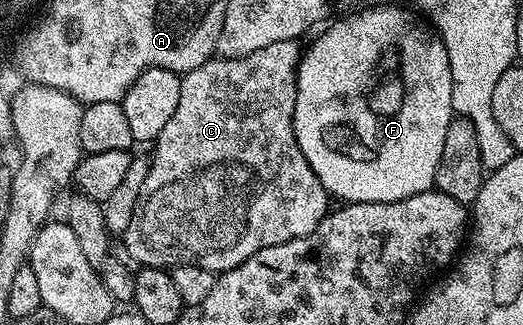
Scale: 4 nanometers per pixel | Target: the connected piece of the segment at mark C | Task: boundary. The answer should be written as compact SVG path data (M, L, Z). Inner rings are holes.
M286 40L285 42L273 42L273 46L265 46L261 50L253 50L253 54L248 56L212 58L206 60L201 66L197 66L197 70L182 73L181 102L177 102L177 110L173 110L173 118L169 118L169 122L165 122L165 130L161 130L158 140L154 141L155 157L150 157L151 169L139 195L133 222L129 222L129 230L125 230L121 237L121 243L127 247L128 254L126 253L126 255L136 265L167 270L176 264L192 264L218 274L237 267L241 262L245 262L245 258L257 254L257 250L261 250L265 246L284 244L290 240L308 236L310 232L317 230L317 226L323 221L324 216L328 215L329 197L325 186L321 186L317 174L313 174L295 137L293 110L297 102L297 70L300 55L300 41Z

